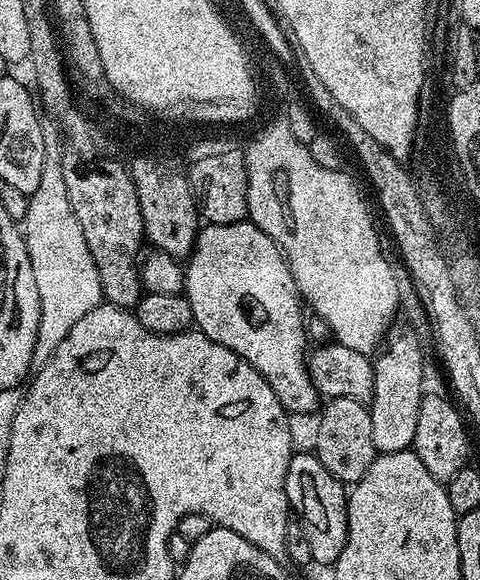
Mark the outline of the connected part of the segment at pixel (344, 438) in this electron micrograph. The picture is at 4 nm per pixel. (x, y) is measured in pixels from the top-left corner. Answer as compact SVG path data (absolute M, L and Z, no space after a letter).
M333 396L329 401L332 402L325 409L323 406L318 413L320 422L316 425L315 455L322 467L326 467L330 475L334 475L334 479L345 483L361 481L372 460L378 456L370 432L369 406L349 397Z

